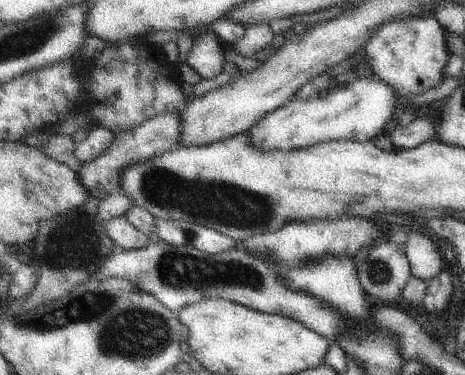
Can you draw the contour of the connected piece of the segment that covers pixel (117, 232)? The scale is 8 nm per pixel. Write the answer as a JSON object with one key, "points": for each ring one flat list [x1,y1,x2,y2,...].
{"points":[[114,217,105,223,106,234,115,246,124,250,138,250,147,247,151,238,145,235,134,224,130,224,125,217]]}

